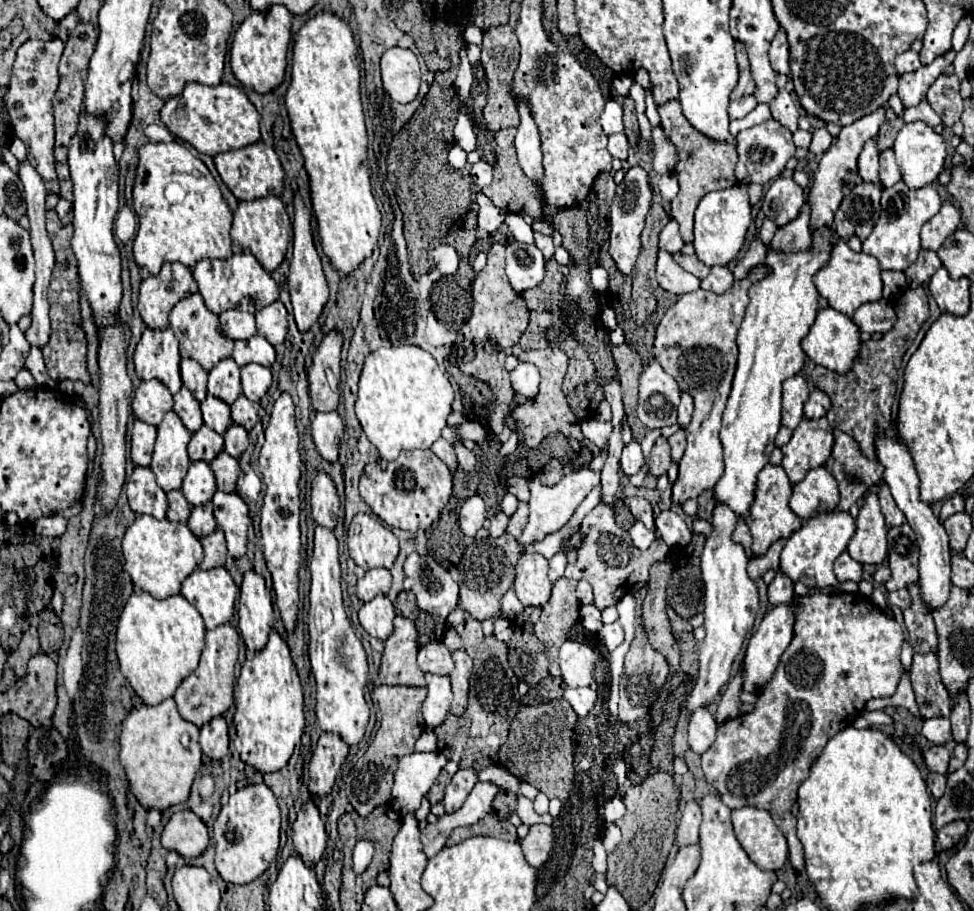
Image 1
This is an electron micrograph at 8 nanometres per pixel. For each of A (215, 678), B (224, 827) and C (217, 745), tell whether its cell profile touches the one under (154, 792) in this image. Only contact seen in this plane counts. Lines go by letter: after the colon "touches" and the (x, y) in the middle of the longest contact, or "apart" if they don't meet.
A: touches (182, 716)
B: apart
C: touches (199, 743)

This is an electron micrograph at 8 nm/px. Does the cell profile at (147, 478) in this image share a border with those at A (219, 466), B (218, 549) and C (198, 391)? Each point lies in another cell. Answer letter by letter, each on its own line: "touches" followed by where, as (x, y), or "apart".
A: apart
B: apart
C: apart

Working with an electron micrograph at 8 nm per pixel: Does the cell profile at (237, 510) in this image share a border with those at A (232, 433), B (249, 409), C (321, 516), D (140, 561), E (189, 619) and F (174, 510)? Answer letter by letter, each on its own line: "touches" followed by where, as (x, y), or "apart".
A: apart
B: apart
C: apart
D: apart
E: apart
F: apart

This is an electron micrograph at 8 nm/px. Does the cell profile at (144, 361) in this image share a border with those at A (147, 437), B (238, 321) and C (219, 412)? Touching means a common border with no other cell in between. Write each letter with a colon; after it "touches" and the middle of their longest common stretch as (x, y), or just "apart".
A: apart
B: apart
C: apart

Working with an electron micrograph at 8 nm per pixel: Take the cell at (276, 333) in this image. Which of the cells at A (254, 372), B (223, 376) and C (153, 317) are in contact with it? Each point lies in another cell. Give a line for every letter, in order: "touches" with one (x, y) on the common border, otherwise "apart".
A: apart
B: apart
C: apart

